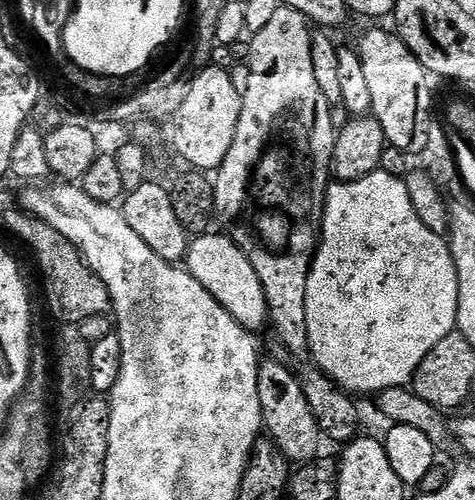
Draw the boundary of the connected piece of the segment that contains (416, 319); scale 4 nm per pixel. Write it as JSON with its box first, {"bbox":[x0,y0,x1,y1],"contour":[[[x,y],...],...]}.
{"bbox":[307,170,459,394],"contour":[[[382,170],[367,174],[357,181],[345,183],[330,183],[329,193],[325,199],[325,217],[321,223],[321,239],[317,245],[317,253],[307,278],[307,334],[309,335],[309,350],[311,360],[316,367],[324,372],[329,379],[337,383],[337,387],[350,393],[373,392],[380,394],[392,388],[404,388],[410,383],[419,370],[419,362],[447,338],[449,332],[457,326],[457,307],[459,306],[459,282],[455,262],[449,253],[446,237],[432,233],[419,220],[415,208],[411,204],[411,197],[407,194],[407,186],[400,176],[392,176]]]}

